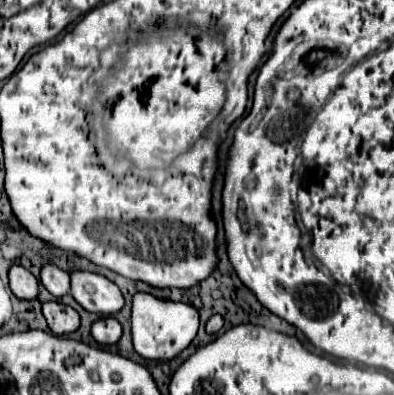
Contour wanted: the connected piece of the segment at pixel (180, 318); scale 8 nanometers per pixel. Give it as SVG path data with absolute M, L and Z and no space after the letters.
M137 293L133 297L133 309L131 309L131 337L133 347L143 359L155 359L155 361L169 361L177 357L197 335L199 329L199 313L195 307L187 303L173 303L157 299L149 293Z

